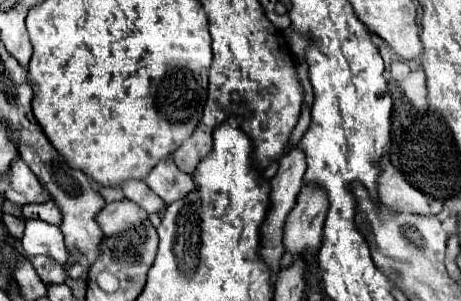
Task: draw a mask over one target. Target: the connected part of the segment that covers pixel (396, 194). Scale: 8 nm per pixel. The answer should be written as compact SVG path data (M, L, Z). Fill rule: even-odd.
M382 156L378 166L380 166L378 192L380 192L380 202L382 204L390 206L396 212L430 214L428 198L406 182L402 172L390 164L388 156Z

